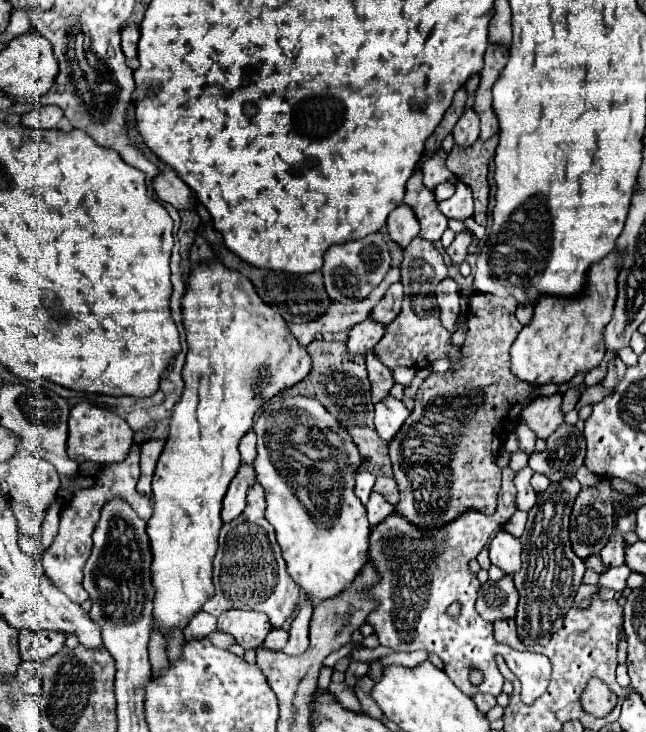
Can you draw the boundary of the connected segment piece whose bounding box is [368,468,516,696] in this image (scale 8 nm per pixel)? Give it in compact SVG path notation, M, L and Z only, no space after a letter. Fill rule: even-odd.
M502 470L502 490L492 516L472 510L438 530L420 530L394 512L370 532L370 562L376 564L380 582L368 592L378 602L368 622L374 626L380 646L388 646L394 652L426 650L438 654L446 664L444 670L448 678L466 696L474 696L476 692L498 696L504 684L494 660L500 644L494 640L492 624L482 620L474 608L480 582L476 574L470 572L468 562L478 556L490 536L516 512L514 476L514 470ZM452 602L460 604L460 616L456 618L446 612ZM470 668L478 668L484 674L480 686L470 684Z

